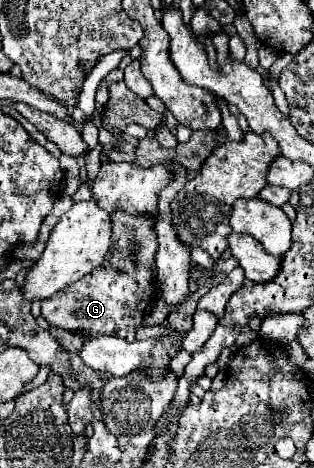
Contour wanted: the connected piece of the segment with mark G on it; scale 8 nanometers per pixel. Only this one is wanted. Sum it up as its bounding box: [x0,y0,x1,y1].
[42,209,158,341]

